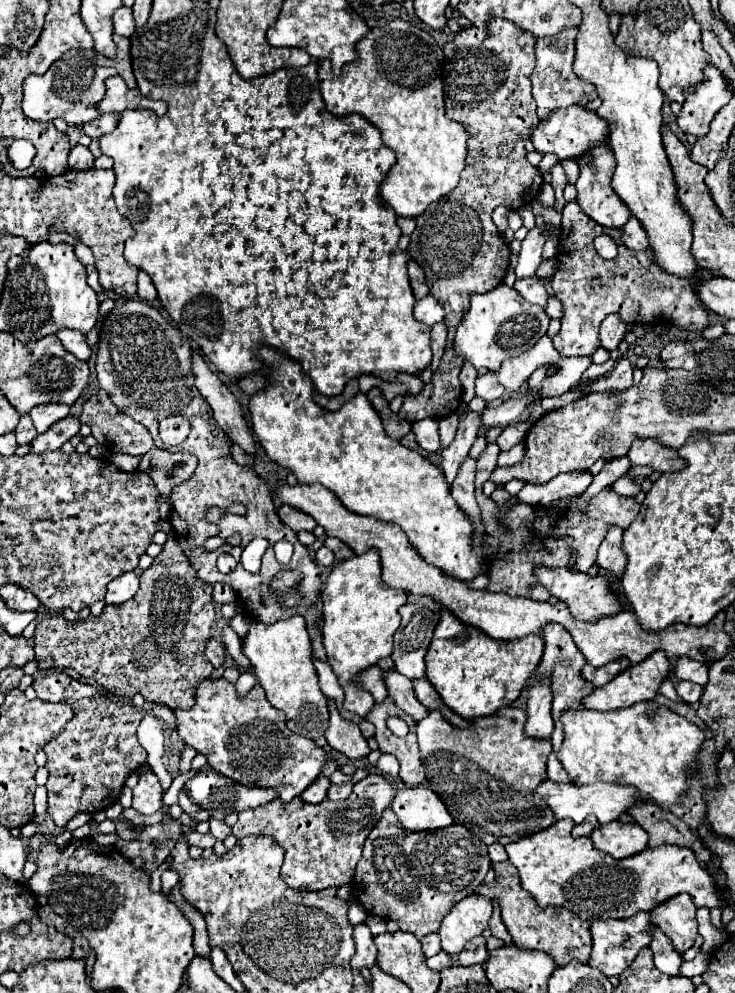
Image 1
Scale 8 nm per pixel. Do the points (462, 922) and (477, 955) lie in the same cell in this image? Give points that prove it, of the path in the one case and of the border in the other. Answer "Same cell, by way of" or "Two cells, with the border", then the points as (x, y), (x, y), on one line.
Two cells, with the border (456, 959), (458, 955), (460, 955), (460, 953), (466, 948), (466, 945), (470, 941), (472, 941), (473, 938), (476, 938), (477, 936), (482, 936)

